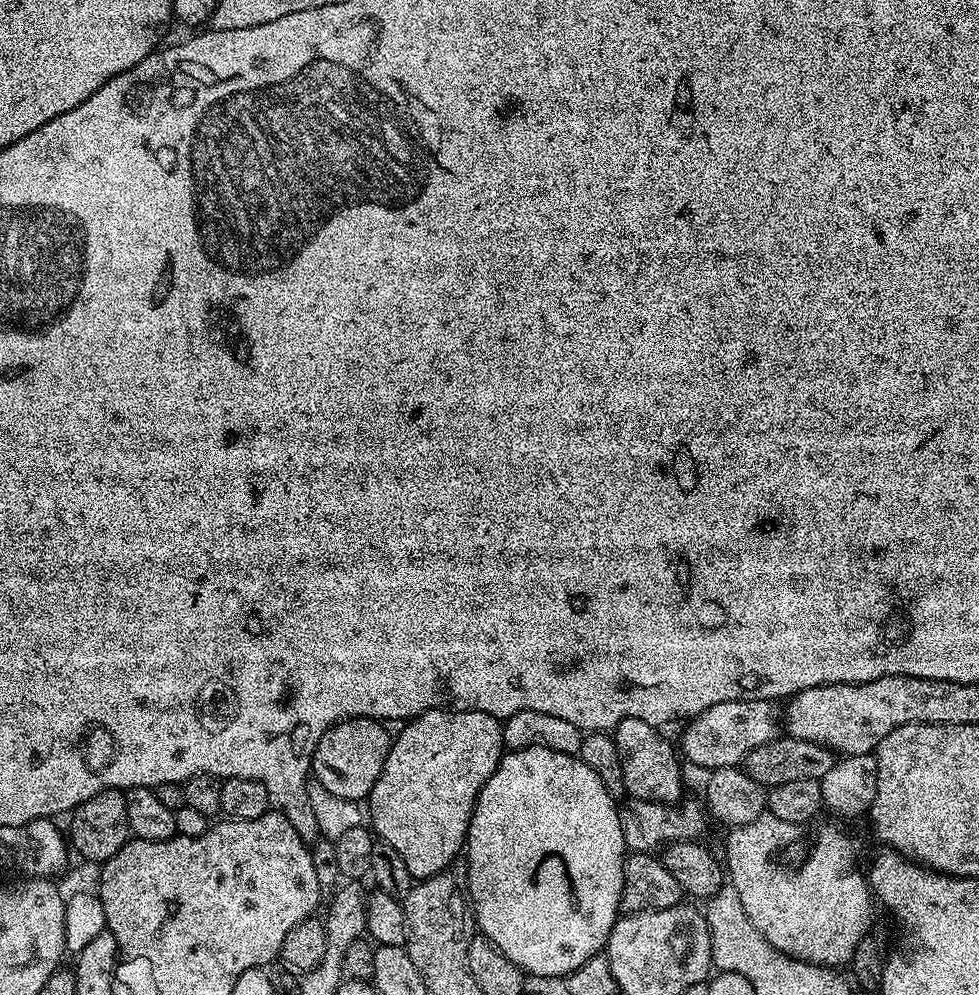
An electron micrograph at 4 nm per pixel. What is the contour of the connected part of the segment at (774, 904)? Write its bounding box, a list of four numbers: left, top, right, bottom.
[723,810,872,970]

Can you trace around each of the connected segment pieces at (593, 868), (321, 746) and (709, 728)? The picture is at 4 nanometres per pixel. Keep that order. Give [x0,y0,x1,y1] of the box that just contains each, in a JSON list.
[[466,748,626,977],[311,716,390,802],[678,700,777,770]]

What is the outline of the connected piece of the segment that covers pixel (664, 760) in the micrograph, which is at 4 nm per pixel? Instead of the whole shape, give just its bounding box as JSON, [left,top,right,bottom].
[614,718,684,806]

